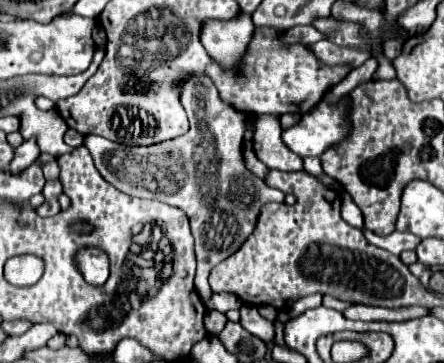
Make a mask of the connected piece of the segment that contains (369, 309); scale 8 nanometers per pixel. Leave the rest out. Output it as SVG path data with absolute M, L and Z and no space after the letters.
M352 305L348 311L344 311L348 319L362 319L362 321L404 321L428 315L428 309L424 307L374 307L374 305Z

